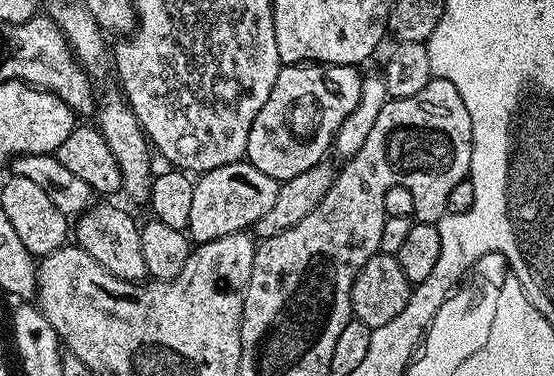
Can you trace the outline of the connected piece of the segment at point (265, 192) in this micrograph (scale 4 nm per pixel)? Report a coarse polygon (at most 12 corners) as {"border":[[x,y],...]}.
{"border":[[248,162],[196,177],[188,235],[252,229],[281,184]]}

